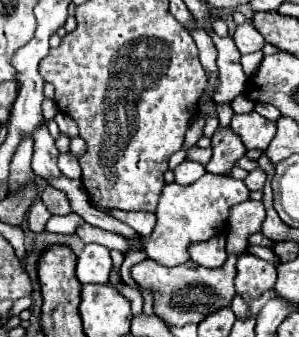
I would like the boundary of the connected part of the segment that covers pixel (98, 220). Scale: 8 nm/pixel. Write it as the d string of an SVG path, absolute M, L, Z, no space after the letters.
M58 176L54 180L46 180L46 184L50 184L52 188L60 190L66 194L70 206L72 206L72 212L78 214L84 222L92 224L92 226L98 226L102 230L110 230L110 232L118 232L122 234L124 238L128 238L128 242L132 244L132 250L142 250L142 240L140 236L124 222L112 218L112 216L106 216L104 212L92 208L88 202L86 202L86 190L82 188L82 182L80 180L72 180L72 178L66 178L66 176Z

